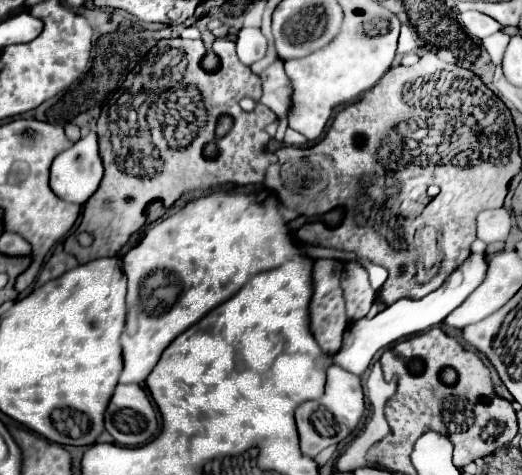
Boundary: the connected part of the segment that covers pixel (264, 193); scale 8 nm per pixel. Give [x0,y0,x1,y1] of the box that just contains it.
[119,188,301,384]

